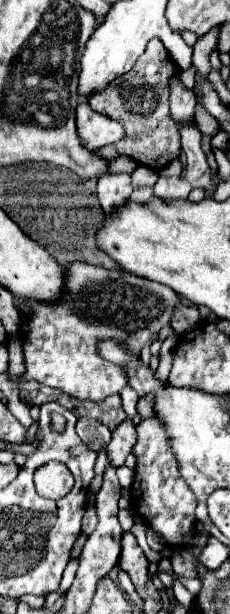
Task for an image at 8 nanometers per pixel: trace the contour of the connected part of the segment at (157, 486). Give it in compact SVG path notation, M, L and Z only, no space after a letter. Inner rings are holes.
M157 416L145 418L137 424L137 444L133 448L133 454L137 458L137 466L131 488L131 506L137 510L137 514L143 516L145 524L167 542L167 546L185 548L195 536L197 500L179 474L175 454L167 444L163 422Z

